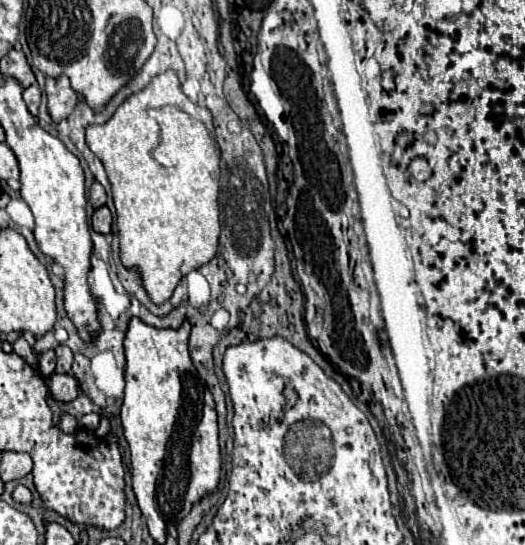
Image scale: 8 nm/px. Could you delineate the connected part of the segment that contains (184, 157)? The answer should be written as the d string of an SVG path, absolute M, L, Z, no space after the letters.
M167 70L159 76L155 76L151 80L151 84L147 88L143 88L141 92L129 96L119 108L117 112L111 116L111 120L107 120L103 126L89 126L87 128L87 146L91 148L91 152L103 162L111 188L113 188L113 202L115 202L115 210L117 210L117 236L119 236L119 244L121 244L121 262L125 268L135 268L141 274L141 284L147 292L147 296L151 298L153 304L163 304L171 298L175 286L181 282L183 276L187 276L189 272L201 268L203 264L207 264L209 260L215 258L217 254L217 244L219 244L219 162L221 162L221 152L215 140L215 128L213 128L213 118L211 112L207 108L201 108L199 104L191 102L183 92L181 92L181 84L179 78L173 70Z

